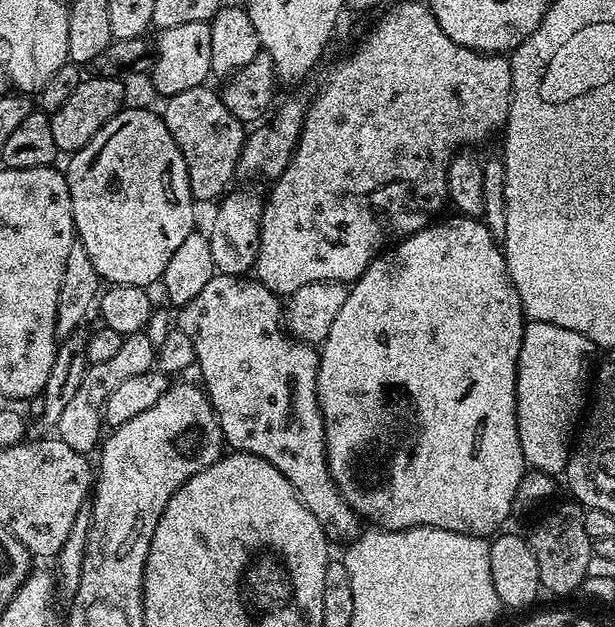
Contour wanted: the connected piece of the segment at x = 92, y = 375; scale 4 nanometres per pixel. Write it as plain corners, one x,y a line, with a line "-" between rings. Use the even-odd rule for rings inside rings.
143,331
125,336
124,345
118,350
118,354
114,354
114,358
91,365
85,371
78,391
71,396
70,403
62,409
62,415
59,416
56,423
54,432
58,439
66,442
66,446
70,446
70,450
78,450
85,454
91,453
91,448
93,447
93,451
102,440
100,428
102,429
104,419
104,403
110,390
115,390
120,383
126,382
138,374
153,371
155,363
156,348
150,342
150,338
146,338

